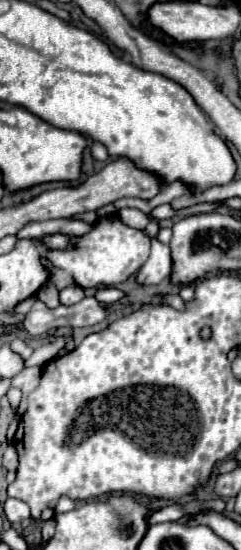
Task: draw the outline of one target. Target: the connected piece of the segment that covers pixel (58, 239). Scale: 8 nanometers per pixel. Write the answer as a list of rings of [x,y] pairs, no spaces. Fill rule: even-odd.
[[[49,234],[43,240],[45,240],[45,244],[49,248],[65,248],[69,244],[69,236],[67,234]]]

